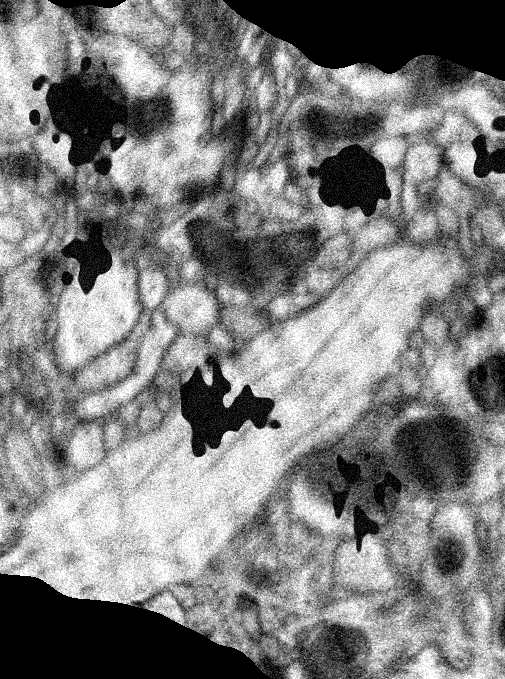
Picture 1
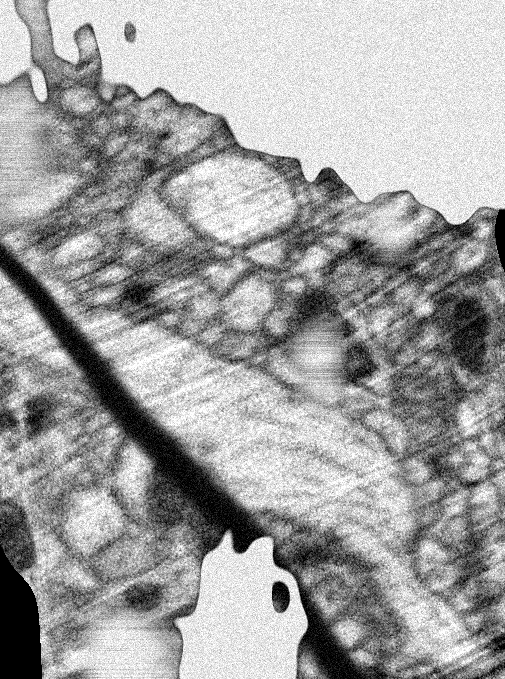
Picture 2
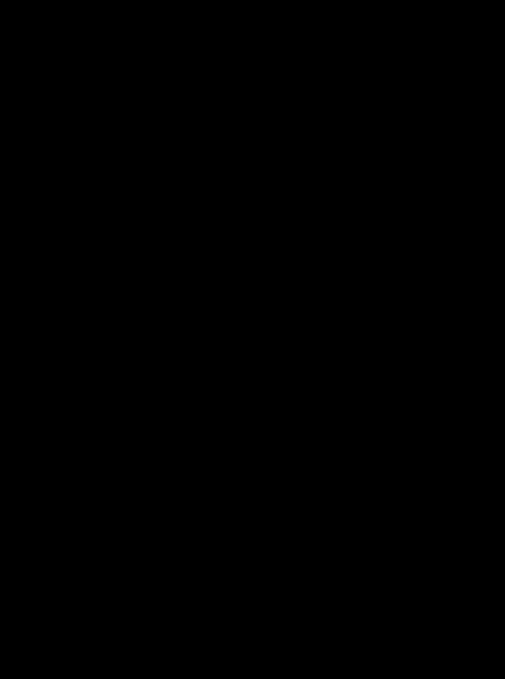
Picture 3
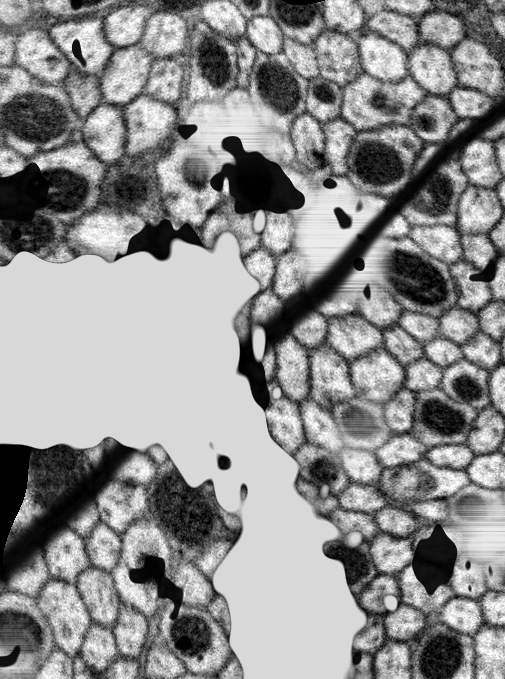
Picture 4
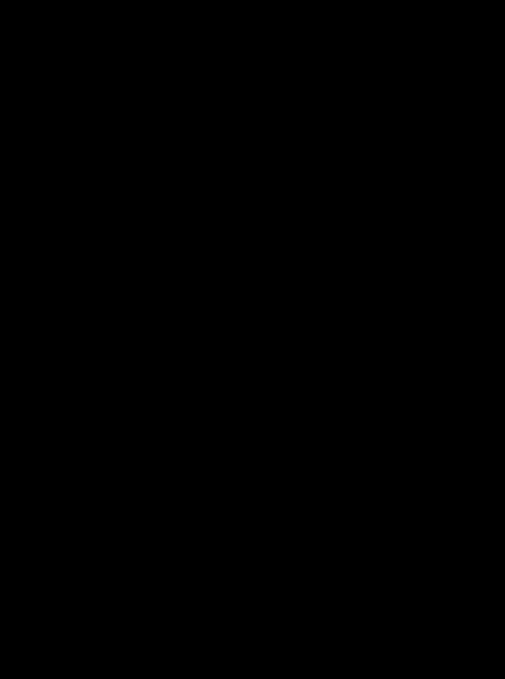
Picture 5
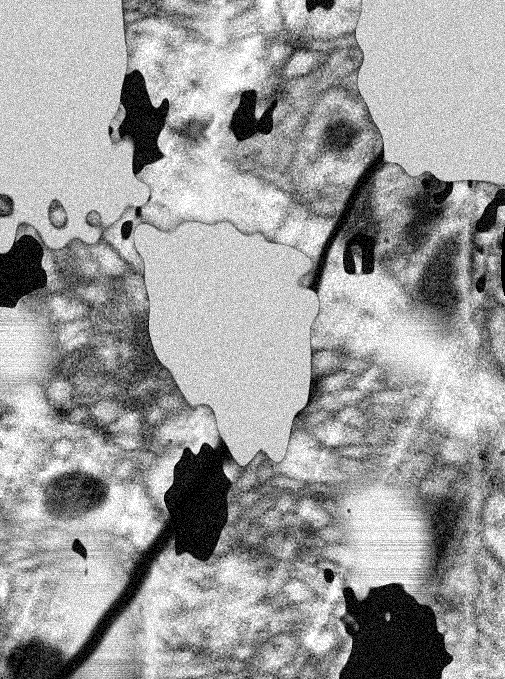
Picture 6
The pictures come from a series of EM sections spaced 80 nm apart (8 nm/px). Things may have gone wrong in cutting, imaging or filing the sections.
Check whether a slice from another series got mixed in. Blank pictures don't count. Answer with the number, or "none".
4

